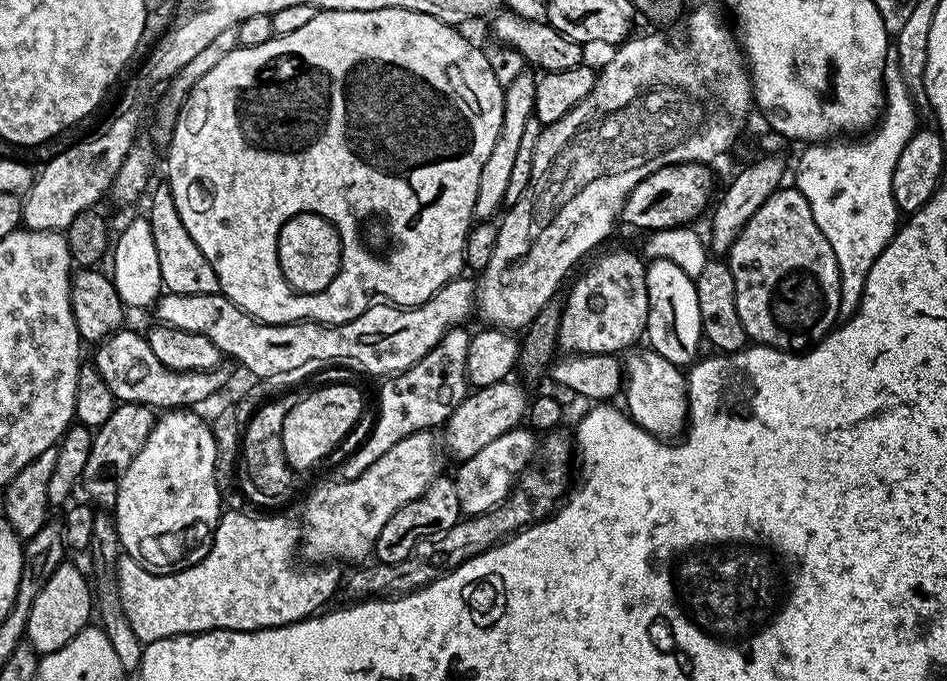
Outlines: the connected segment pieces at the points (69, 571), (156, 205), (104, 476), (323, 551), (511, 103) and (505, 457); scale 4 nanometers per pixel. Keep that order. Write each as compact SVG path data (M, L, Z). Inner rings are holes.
M61 562L48 581L38 590L38 598L34 598L34 606L30 606L30 618L26 629L27 643L38 654L53 652L66 642L70 642L79 632L89 627L94 616L94 588L74 565Z
M160 182L155 188L156 185L150 192L152 205L146 211L146 217L153 230L154 247L158 252L163 287L174 294L219 293L218 274L214 274L214 266L210 266L202 250L198 250L198 242L194 242L194 238L186 234L186 226L182 226L182 218L178 218L178 208L174 206L172 191L164 182Z
M117 403L116 409L102 422L102 426L95 429L90 446L90 458L86 458L86 470L82 481L82 492L97 509L115 509L118 498L118 486L122 482L122 474L134 462L138 450L146 442L154 423L153 409L145 404Z
M428 430L410 434L402 438L402 442L390 446L390 450L386 450L386 454L382 454L382 458L378 458L378 462L358 478L340 478L337 484L324 484L314 489L304 504L303 555L305 552L312 562L321 558L340 561L371 557L378 534L382 534L382 526L386 526L386 522L390 522L406 502L414 502L414 498L422 495L437 480L440 452L432 435Z
M525 70L518 74L514 82L504 90L504 113L502 114L502 130L498 134L498 142L494 142L494 150L490 150L490 158L486 158L486 166L482 166L482 174L478 178L478 198L474 202L473 217L477 221L493 219L505 207L506 185L510 182L510 174L514 171L514 161L518 155L518 146L522 146L522 134L526 130L526 122L534 118L534 98L536 97L537 77Z
M519 426L510 429L508 432L504 432L500 437L495 438L492 442L487 443L482 450L478 451L478 454L474 454L468 460L463 461L459 465L460 469L454 473L454 479L458 486L458 502L460 503L460 511L465 517L475 518L483 516L484 513L496 508L508 497L508 493L512 491L514 487L514 478L520 477L525 470L527 470L529 464L532 463L532 459L535 458L538 451L538 436L531 427Z

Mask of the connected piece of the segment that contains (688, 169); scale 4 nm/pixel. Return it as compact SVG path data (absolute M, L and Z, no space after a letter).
M671 164L654 170L626 198L620 220L632 228L647 230L676 230L688 226L709 207L708 199L712 196L712 172L708 164Z

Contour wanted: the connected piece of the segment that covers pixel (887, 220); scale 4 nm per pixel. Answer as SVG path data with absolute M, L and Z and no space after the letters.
M889 62L884 67L884 107L882 115L875 125L874 130L869 131L864 144L836 144L840 142L816 142L800 156L800 165L796 168L796 180L794 187L799 190L810 202L810 214L814 214L814 222L818 222L818 230L826 234L826 242L830 242L830 250L834 250L834 258L838 262L838 274L840 275L840 315L847 318L856 312L860 305L862 290L866 286L866 274L870 274L870 266L886 250L886 246L892 241L892 236L898 227L898 209L894 202L894 190L892 185L896 182L894 166L898 166L898 154L906 150L906 142L918 127L916 121L916 104L912 101L914 92L908 87L907 81L896 62Z

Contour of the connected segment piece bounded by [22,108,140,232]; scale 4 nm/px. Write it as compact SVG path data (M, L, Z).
M134 109L120 112L108 124L105 132L92 136L89 140L69 143L68 149L58 154L35 173L32 187L22 200L22 224L34 230L58 232L68 228L82 211L95 209L100 199L105 199L112 182L129 149L134 146L132 138L140 116Z

